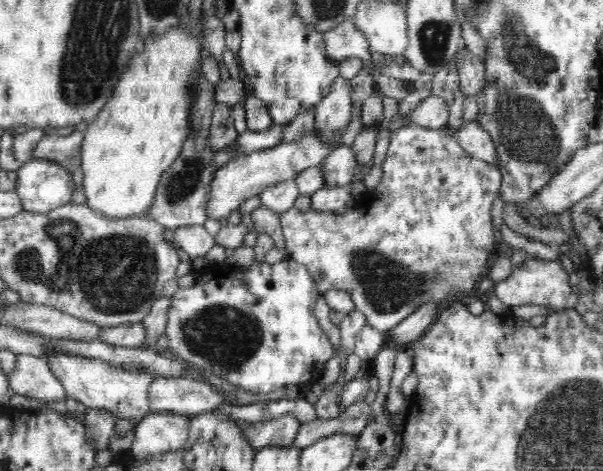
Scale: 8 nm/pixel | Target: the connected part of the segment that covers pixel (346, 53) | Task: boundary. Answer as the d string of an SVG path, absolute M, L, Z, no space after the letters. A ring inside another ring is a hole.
M346 20L336 28L323 34L326 55L331 62L340 65L346 58L358 57L362 60L363 70L374 76L376 74L372 65L371 51L368 38L359 30L353 20Z

